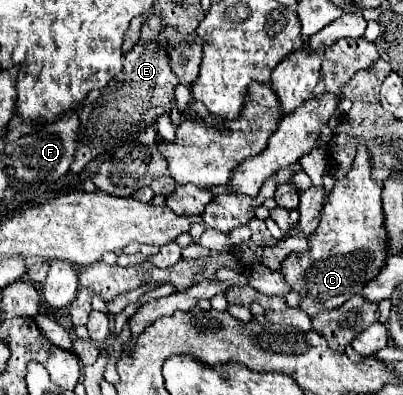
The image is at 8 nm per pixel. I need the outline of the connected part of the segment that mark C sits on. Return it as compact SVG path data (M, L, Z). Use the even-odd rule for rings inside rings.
M361 146L351 172L347 172L341 182L335 182L323 206L321 222L309 236L309 252L297 254L295 262L281 264L281 276L289 288L301 296L299 308L311 318L323 310L339 308L345 300L359 294L363 286L379 274L387 258L387 230L381 208L383 188L371 180L369 160L367 148Z

